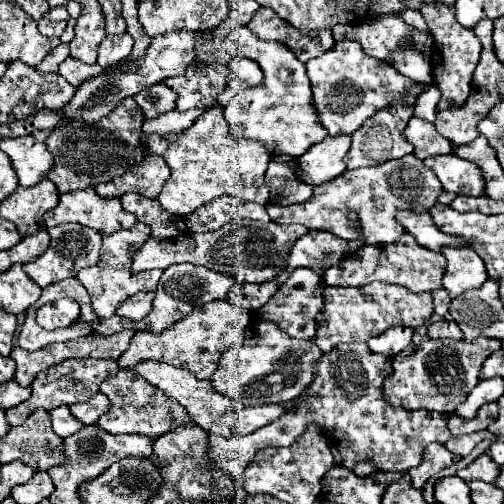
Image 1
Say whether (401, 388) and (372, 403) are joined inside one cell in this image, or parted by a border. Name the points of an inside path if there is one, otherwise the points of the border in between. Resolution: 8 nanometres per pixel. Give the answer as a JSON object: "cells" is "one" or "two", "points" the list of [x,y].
{"cells":"two","points":[[391,358],[392,373],[391,376],[388,376],[383,381],[382,386],[382,398],[389,405],[409,411],[428,409],[429,411],[448,414]]}

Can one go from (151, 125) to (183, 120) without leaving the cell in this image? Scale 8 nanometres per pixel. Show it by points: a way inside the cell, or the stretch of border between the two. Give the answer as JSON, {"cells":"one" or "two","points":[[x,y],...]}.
{"cells":"one","points":[[167,122]]}

